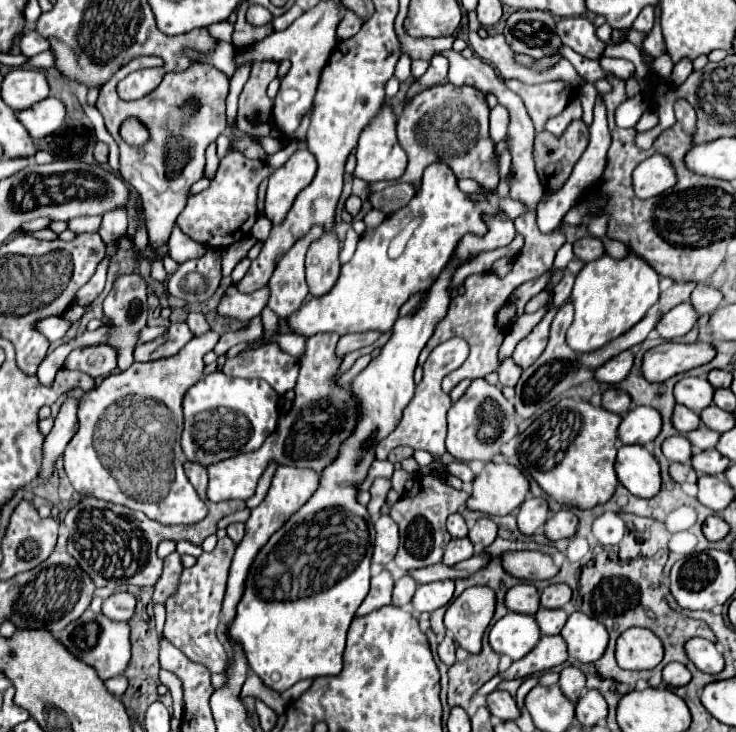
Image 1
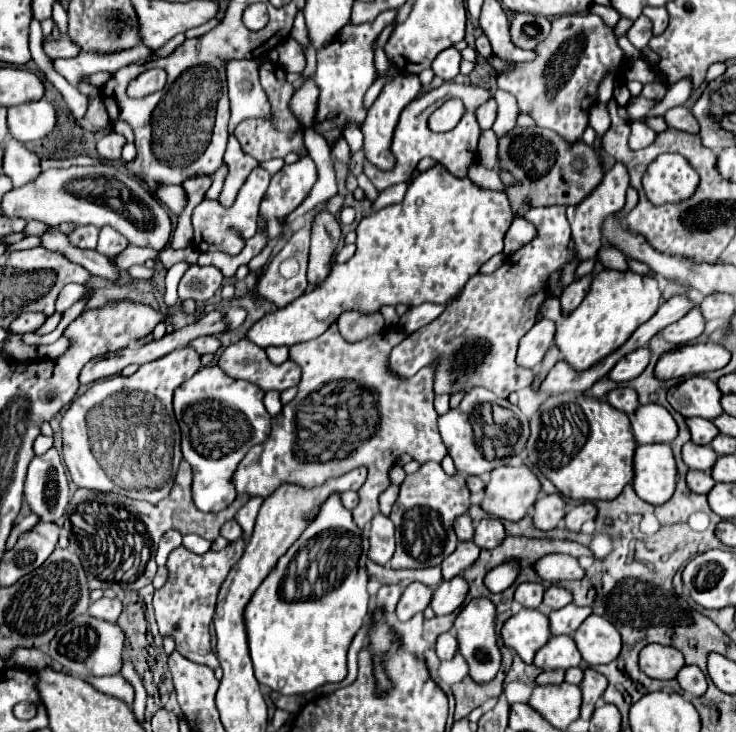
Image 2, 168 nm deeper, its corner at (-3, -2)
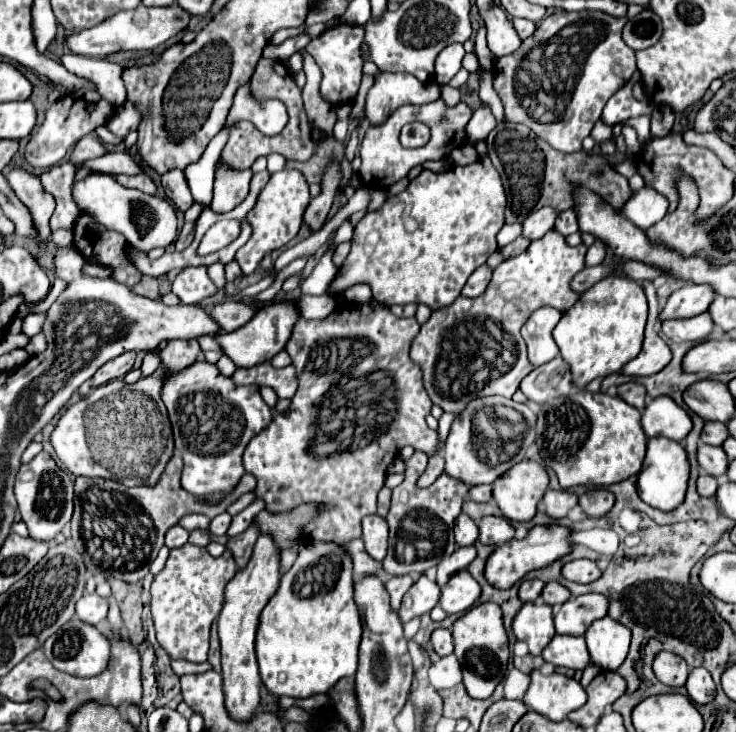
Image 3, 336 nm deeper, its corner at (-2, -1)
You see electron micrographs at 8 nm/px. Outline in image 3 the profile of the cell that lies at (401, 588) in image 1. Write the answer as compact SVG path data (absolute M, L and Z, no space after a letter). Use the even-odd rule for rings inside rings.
M422 575L412 585L412 589L404 595L398 615L402 621L410 621L412 617L420 617L424 613L430 613L436 607L438 599L440 599L440 587L434 581L426 579L426 575Z

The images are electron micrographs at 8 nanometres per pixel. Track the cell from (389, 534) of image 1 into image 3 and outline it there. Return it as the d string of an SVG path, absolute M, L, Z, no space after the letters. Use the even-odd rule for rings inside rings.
M368 515L362 521L362 539L366 545L366 553L376 559L382 561L388 549L388 525L382 517L378 515Z

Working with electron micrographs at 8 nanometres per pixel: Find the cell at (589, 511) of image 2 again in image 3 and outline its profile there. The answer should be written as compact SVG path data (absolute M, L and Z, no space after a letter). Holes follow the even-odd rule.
M592 489L580 497L580 505L588 517L604 517L614 505L614 493L608 489Z

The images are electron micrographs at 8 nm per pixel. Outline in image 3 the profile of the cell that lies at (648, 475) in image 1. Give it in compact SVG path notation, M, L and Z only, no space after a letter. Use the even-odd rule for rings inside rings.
M666 437L648 439L646 459L636 477L636 487L638 487L640 499L654 509L672 511L684 501L686 489L688 489L688 479L690 479L690 461L688 461L688 453L682 447L682 443L670 441Z

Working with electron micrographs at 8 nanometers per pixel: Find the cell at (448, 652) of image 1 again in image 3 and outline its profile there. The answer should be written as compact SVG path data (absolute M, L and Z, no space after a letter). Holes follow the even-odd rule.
M444 627L436 629L436 631L432 633L430 641L432 641L434 651L436 651L440 657L450 655L450 653L454 651L454 643L452 643L452 633L450 633L450 629L444 629Z

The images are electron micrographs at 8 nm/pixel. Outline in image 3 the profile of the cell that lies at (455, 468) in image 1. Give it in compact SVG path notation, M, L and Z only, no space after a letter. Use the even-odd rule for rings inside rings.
M476 485L470 489L470 495L474 501L480 501L480 503L490 501L492 499L492 485Z

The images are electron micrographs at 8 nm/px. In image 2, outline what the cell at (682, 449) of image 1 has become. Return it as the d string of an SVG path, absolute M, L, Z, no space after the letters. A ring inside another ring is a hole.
M687 442L681 450L681 458L689 468L709 472L715 464L717 454L711 450L711 446L699 446L695 442Z

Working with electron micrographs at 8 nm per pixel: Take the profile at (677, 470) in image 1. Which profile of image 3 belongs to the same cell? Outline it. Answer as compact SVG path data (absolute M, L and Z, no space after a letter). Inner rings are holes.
M700 475L698 477L698 493L702 497L714 497L716 489L718 489L718 481L714 477L710 477L710 475Z

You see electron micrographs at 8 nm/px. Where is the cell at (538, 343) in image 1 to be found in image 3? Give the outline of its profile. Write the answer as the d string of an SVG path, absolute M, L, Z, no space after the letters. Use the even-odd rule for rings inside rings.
M540 307L530 315L522 327L522 337L528 345L528 357L534 367L554 359L560 349L552 339L552 329L560 321L562 313L554 307Z

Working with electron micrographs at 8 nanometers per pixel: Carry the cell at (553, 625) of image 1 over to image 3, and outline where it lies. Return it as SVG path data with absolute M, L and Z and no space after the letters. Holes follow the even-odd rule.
M586 593L586 595L578 595L578 597L570 597L560 611L554 615L554 627L556 633L560 635L584 635L586 629L596 621L608 615L608 597L600 595L600 593Z

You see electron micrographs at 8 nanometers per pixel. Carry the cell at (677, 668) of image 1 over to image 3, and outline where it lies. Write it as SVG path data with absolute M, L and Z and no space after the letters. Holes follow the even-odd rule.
M692 669L690 671L690 677L688 677L688 683L686 683L686 689L688 689L688 695L694 703L698 705L706 705L714 699L716 695L716 685L710 677L710 673L706 669Z

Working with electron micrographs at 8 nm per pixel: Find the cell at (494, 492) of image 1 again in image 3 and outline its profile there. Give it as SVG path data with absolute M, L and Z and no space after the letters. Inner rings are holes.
M520 461L494 483L494 501L504 517L512 521L530 521L536 515L538 501L548 489L548 473L536 461Z

